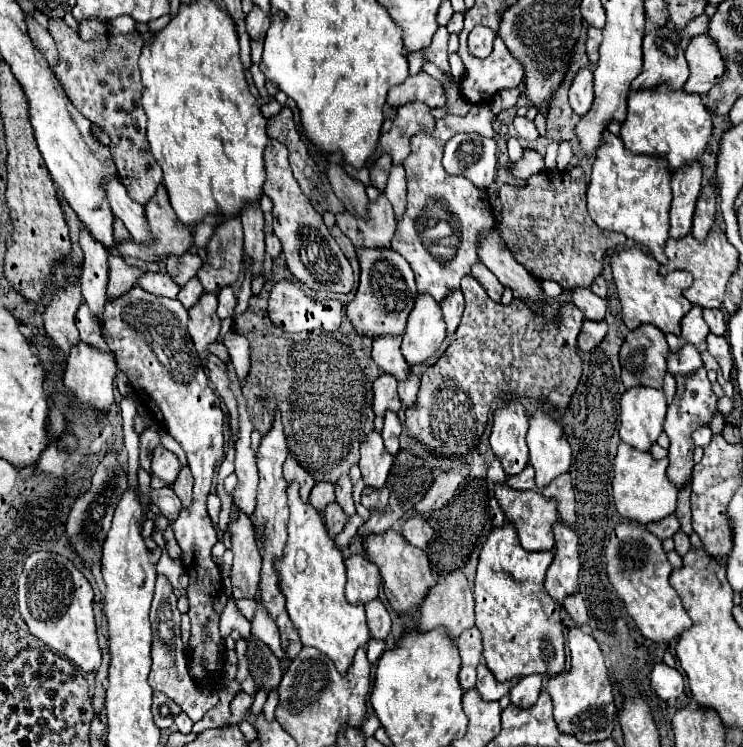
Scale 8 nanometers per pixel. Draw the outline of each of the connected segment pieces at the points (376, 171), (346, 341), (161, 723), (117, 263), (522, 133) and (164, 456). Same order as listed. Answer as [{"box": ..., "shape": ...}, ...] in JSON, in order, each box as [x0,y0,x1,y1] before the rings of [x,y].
[{"box":[371,155,391,191],"shape":[[[381,155],[371,167],[371,185],[377,187],[379,191],[385,189],[385,183],[387,183],[387,177],[389,177],[389,169],[391,169],[389,155]]]},{"box":[235,255,381,483],"shape":[[[279,255],[273,259],[273,277],[265,283],[259,295],[249,299],[249,309],[243,315],[235,315],[235,333],[245,335],[251,345],[251,371],[243,383],[243,395],[247,399],[249,411],[253,409],[255,401],[265,401],[263,415],[251,415],[255,429],[263,435],[271,429],[273,413],[279,411],[285,425],[285,437],[289,451],[295,459],[311,473],[315,481],[331,481],[337,483],[341,475],[349,473],[349,467],[359,461],[359,445],[361,441],[373,431],[373,381],[381,375],[381,369],[371,359],[371,343],[369,335],[357,335],[353,331],[353,323],[343,319],[341,327],[333,333],[325,331],[301,331],[301,333],[285,333],[279,327],[273,327],[267,319],[267,299],[273,283],[277,279],[285,279],[289,275],[285,257]]]},{"box":[151,691,181,729],"shape":[[[159,691],[153,693],[153,705],[151,705],[151,713],[155,719],[155,725],[159,729],[167,729],[173,725],[175,717],[181,713],[181,707],[177,703],[173,703],[173,699],[169,699],[167,695],[161,695]]]},{"box":[107,255,145,297],"shape":[[[109,255],[109,265],[111,265],[111,271],[109,271],[107,297],[119,297],[121,293],[129,291],[141,275],[145,275],[141,269],[129,267],[121,257],[115,257],[115,255]]]},{"box":[513,117,539,141],"shape":[[[515,117],[515,121],[513,121],[513,127],[515,127],[517,135],[519,135],[521,139],[525,139],[525,141],[539,139],[539,133],[537,133],[537,127],[535,127],[535,123],[533,123],[531,119],[527,119],[527,117]]]},{"box":[151,445,181,483],"shape":[[[159,445],[153,451],[153,463],[151,463],[151,473],[167,483],[173,483],[177,479],[177,471],[181,469],[181,463],[177,459],[177,455],[169,449],[165,449],[163,445]]]}]

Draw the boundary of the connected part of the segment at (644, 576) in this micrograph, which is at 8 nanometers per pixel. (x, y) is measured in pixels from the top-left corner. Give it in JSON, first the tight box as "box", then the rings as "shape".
{"box":[605,523,693,643],"shape":[[[619,523],[609,535],[609,543],[605,547],[607,557],[607,577],[623,601],[627,615],[637,623],[643,637],[663,643],[673,641],[681,631],[693,625],[691,617],[681,605],[675,589],[669,585],[669,575],[673,571],[667,555],[661,547],[661,539],[647,531],[641,523]]]}

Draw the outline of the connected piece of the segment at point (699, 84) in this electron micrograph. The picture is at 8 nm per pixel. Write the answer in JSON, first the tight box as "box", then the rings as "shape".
{"box":[685,33,725,95],"shape":[[[709,33],[697,35],[689,41],[685,51],[687,63],[689,63],[689,79],[685,83],[685,91],[703,95],[707,93],[717,81],[721,81],[725,65],[719,53],[717,43],[709,37]]]}

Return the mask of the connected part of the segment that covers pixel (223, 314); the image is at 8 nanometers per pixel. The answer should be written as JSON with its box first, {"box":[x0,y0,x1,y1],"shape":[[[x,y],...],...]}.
{"box":[217,287,237,319],"shape":[[[225,287],[221,289],[219,293],[219,307],[217,307],[217,315],[221,319],[227,319],[227,317],[233,317],[233,309],[237,305],[237,297],[233,295],[233,289],[231,287]]]}

